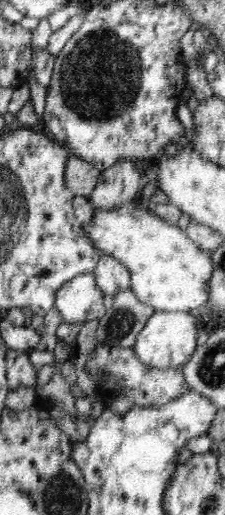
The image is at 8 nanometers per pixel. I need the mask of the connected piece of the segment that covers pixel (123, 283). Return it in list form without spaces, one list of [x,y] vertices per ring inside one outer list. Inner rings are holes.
[[[110,255],[101,256],[93,272],[103,296],[115,297],[118,293],[131,288],[130,270]]]

